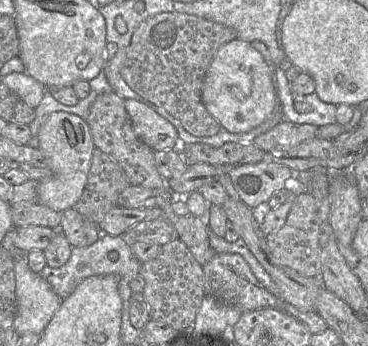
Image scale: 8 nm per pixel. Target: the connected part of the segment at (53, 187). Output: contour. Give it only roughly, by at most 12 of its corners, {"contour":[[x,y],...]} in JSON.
{"contour":[[61,111],[39,130],[50,176],[38,203],[74,208],[94,149],[85,120]]}

